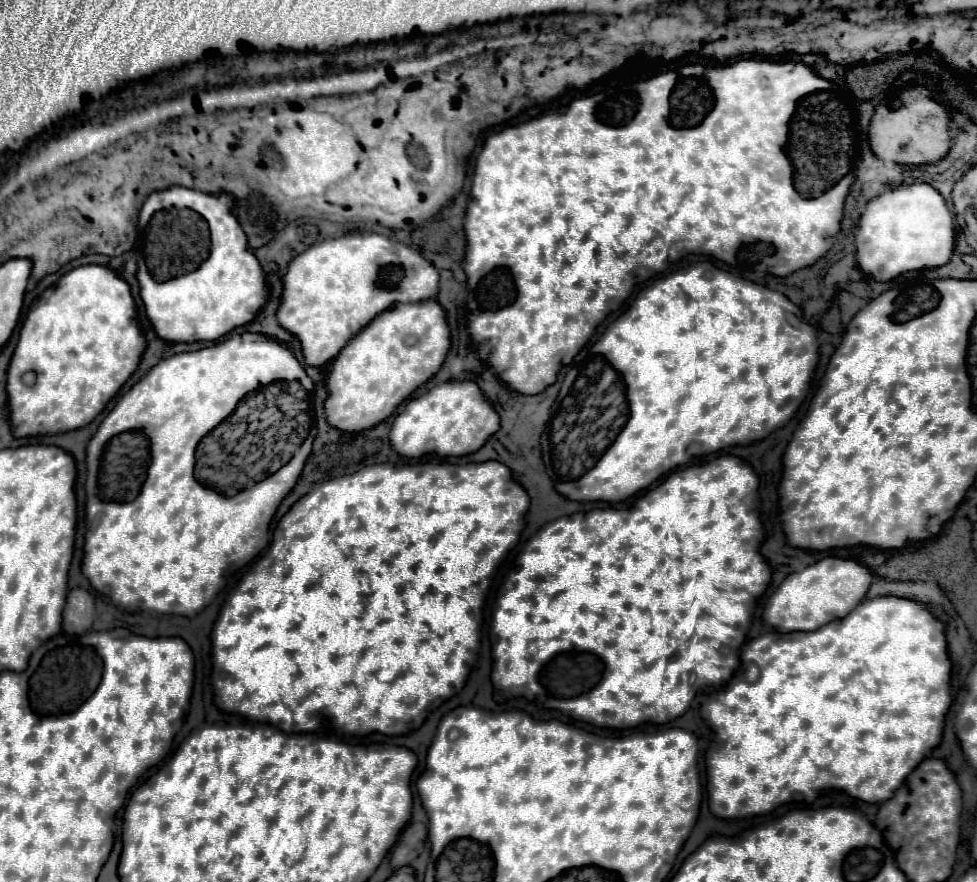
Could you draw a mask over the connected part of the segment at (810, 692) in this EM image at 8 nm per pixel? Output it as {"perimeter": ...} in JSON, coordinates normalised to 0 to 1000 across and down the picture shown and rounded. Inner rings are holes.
{"perimeter":[[[904,675],[896,679],[887,679],[869,700],[851,704],[849,709],[842,709],[836,715],[814,715],[814,718],[797,718],[787,715],[771,727],[767,727],[758,736],[758,749],[760,752],[773,752],[777,756],[777,770],[773,774],[763,772],[760,765],[754,765],[740,783],[732,786],[726,797],[720,802],[720,813],[730,820],[732,831],[736,836],[736,858],[730,856],[728,863],[724,863],[724,897],[728,917],[732,924],[740,929],[748,926],[767,926],[767,924],[783,924],[795,917],[801,910],[810,910],[814,904],[824,910],[830,910],[840,897],[846,895],[863,895],[871,904],[889,908],[889,910],[904,910],[914,904],[914,899],[926,888],[930,876],[949,858],[949,851],[955,851],[963,838],[965,838],[965,822],[967,811],[973,799],[973,747],[969,740],[969,709],[959,702],[951,688],[943,681],[926,679],[926,677],[914,677]]]}

